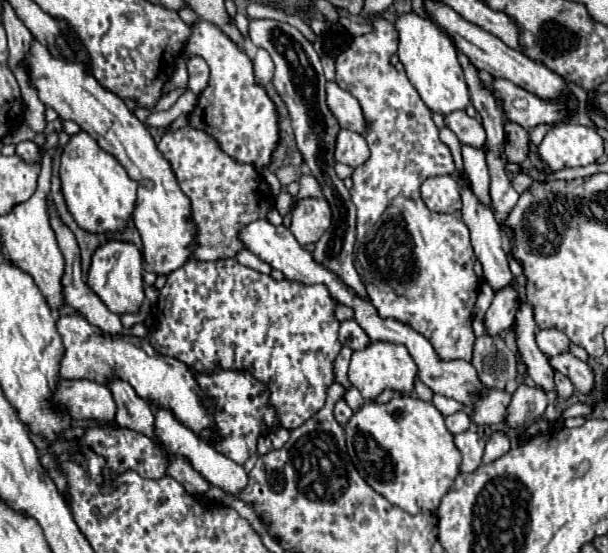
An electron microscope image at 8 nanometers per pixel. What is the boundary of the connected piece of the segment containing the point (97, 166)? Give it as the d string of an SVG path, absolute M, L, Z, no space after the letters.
M85 130L73 134L63 148L59 176L67 208L81 228L87 232L115 232L125 228L127 218L135 208L137 184L133 184L119 160L105 152Z

